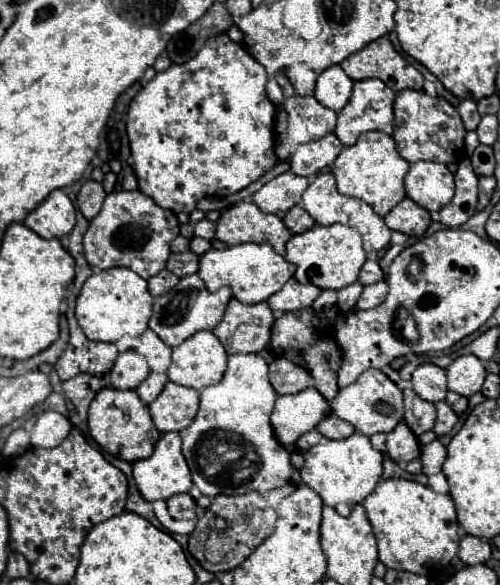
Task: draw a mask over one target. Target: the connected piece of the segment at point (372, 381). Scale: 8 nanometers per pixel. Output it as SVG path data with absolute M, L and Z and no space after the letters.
M367 369L353 385L339 389L331 407L339 419L349 421L363 435L389 433L403 421L403 391L379 369Z

